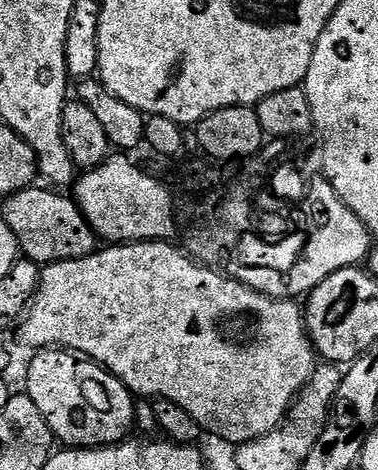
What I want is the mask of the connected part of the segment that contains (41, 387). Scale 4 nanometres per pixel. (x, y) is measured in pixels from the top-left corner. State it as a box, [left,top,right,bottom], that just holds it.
[24,348,135,448]

